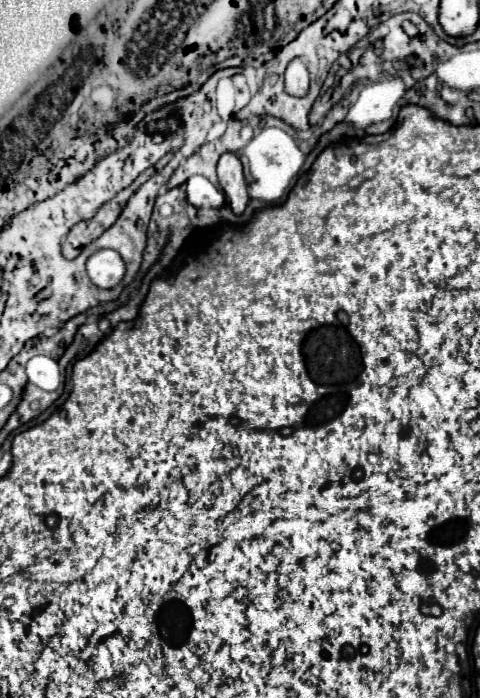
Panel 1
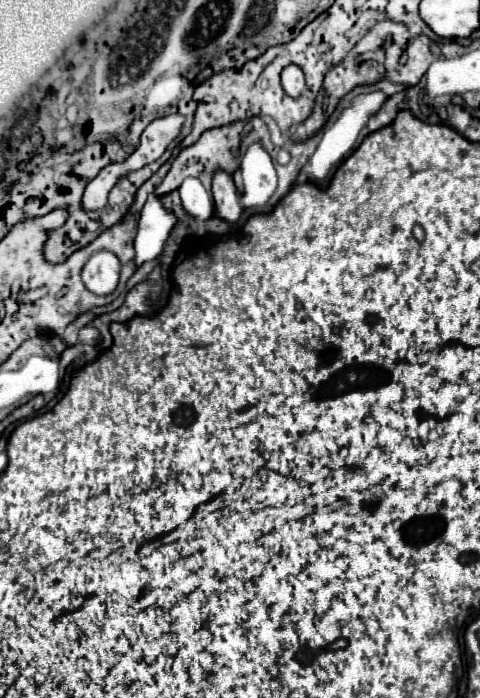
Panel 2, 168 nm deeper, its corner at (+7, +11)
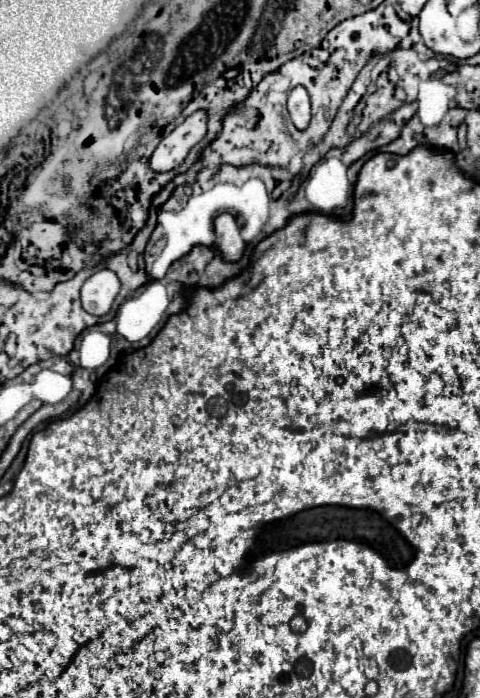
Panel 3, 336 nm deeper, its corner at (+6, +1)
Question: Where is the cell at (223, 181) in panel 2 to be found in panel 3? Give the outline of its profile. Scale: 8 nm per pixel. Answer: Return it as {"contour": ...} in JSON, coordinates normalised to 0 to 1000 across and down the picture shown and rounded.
{"contour":[[[479,304],[454,307],[446,315],[446,332],[450,332],[446,352],[454,352],[454,358],[463,358],[463,364],[471,364],[471,370],[479,370],[483,375],[496,372],[513,350],[500,338],[500,324],[492,312]]]}

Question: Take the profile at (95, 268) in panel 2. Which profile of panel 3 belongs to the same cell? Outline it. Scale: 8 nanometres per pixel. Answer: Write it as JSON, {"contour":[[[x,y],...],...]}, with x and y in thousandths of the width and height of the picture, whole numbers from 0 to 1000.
{"contour":[[[213,384],[196,390],[171,410],[175,444],[196,453],[217,453],[229,444],[246,415],[250,415],[250,401],[233,387]]]}

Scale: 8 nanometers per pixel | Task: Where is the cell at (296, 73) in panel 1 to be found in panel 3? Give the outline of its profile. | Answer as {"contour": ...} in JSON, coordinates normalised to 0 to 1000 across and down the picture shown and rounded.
{"contour":[[[617,123],[600,135],[600,160],[608,166],[608,175],[617,183],[633,186],[646,175],[646,140],[633,123]]]}

